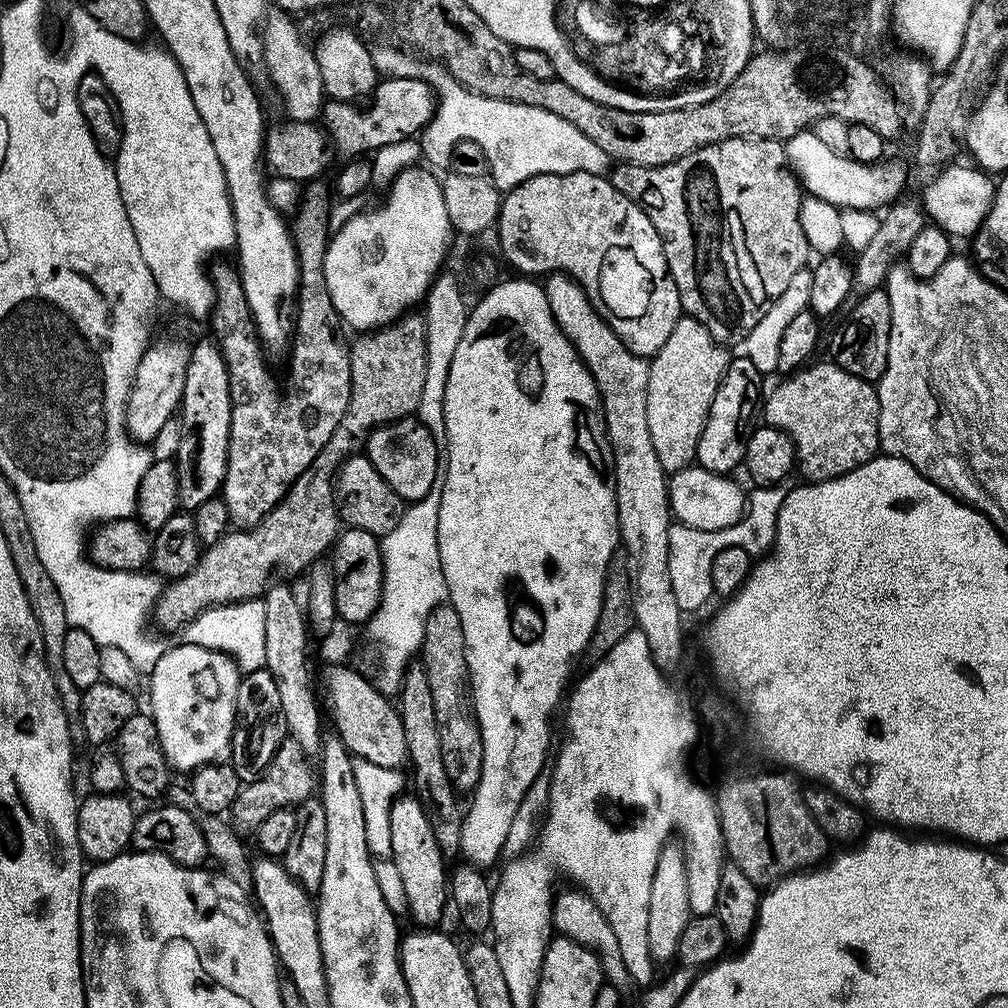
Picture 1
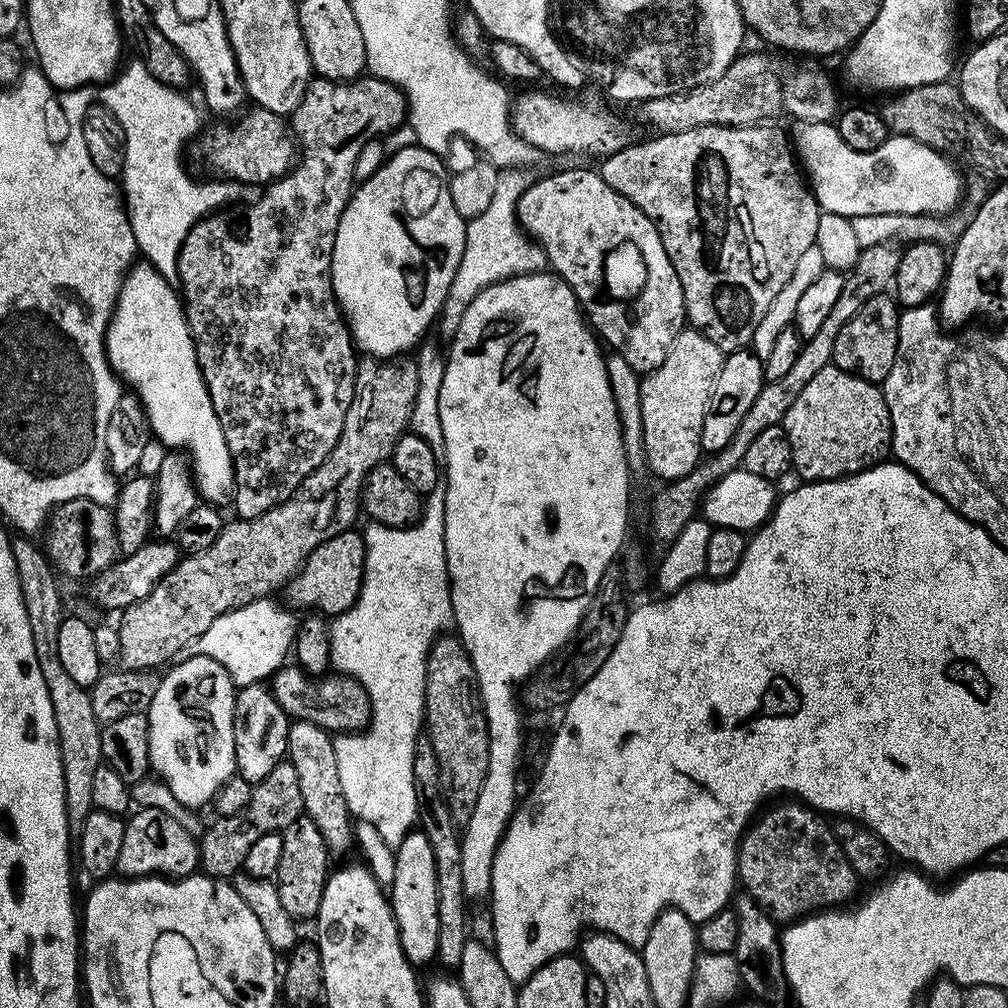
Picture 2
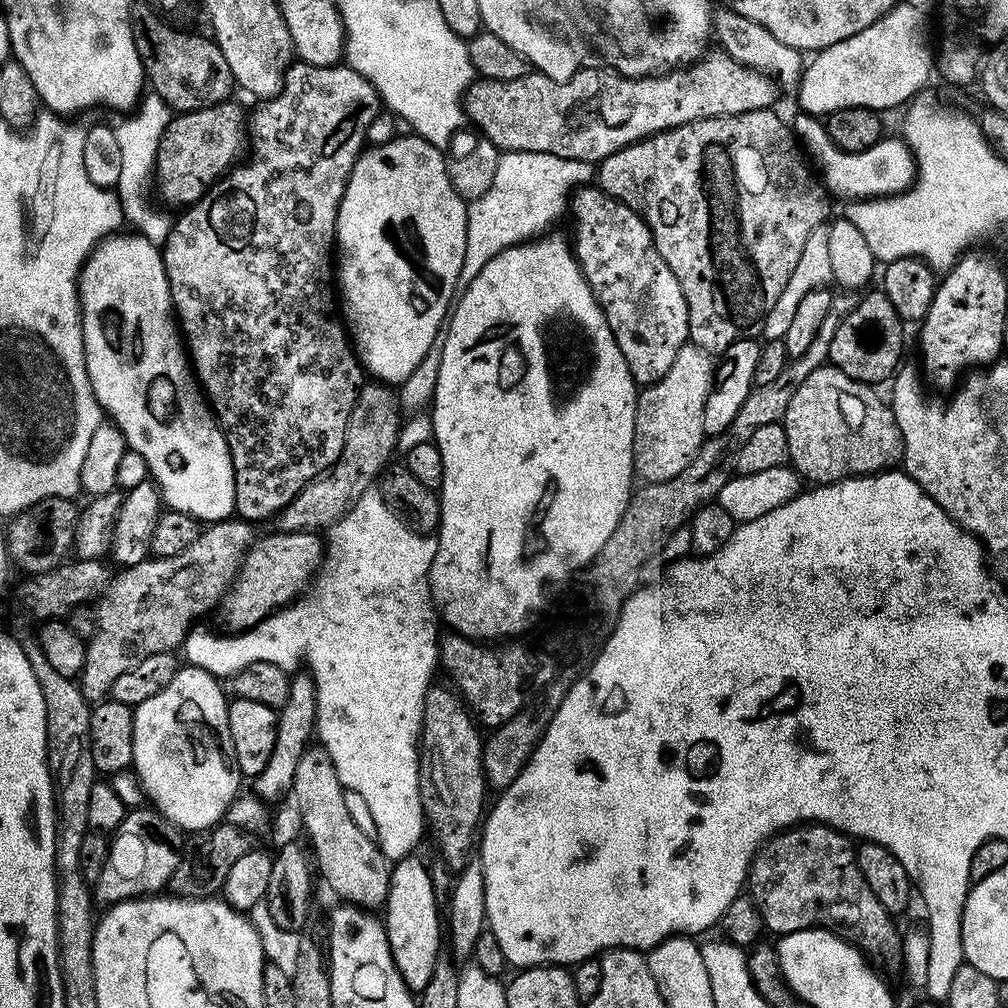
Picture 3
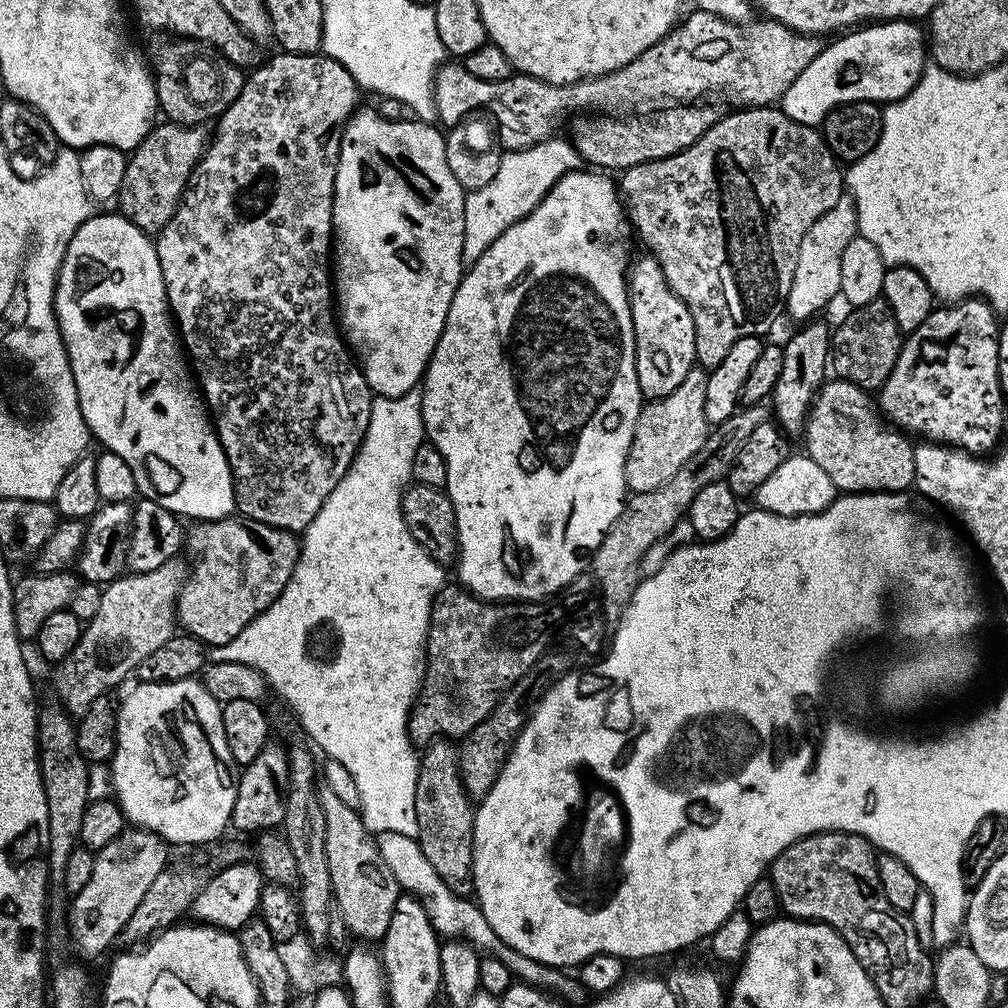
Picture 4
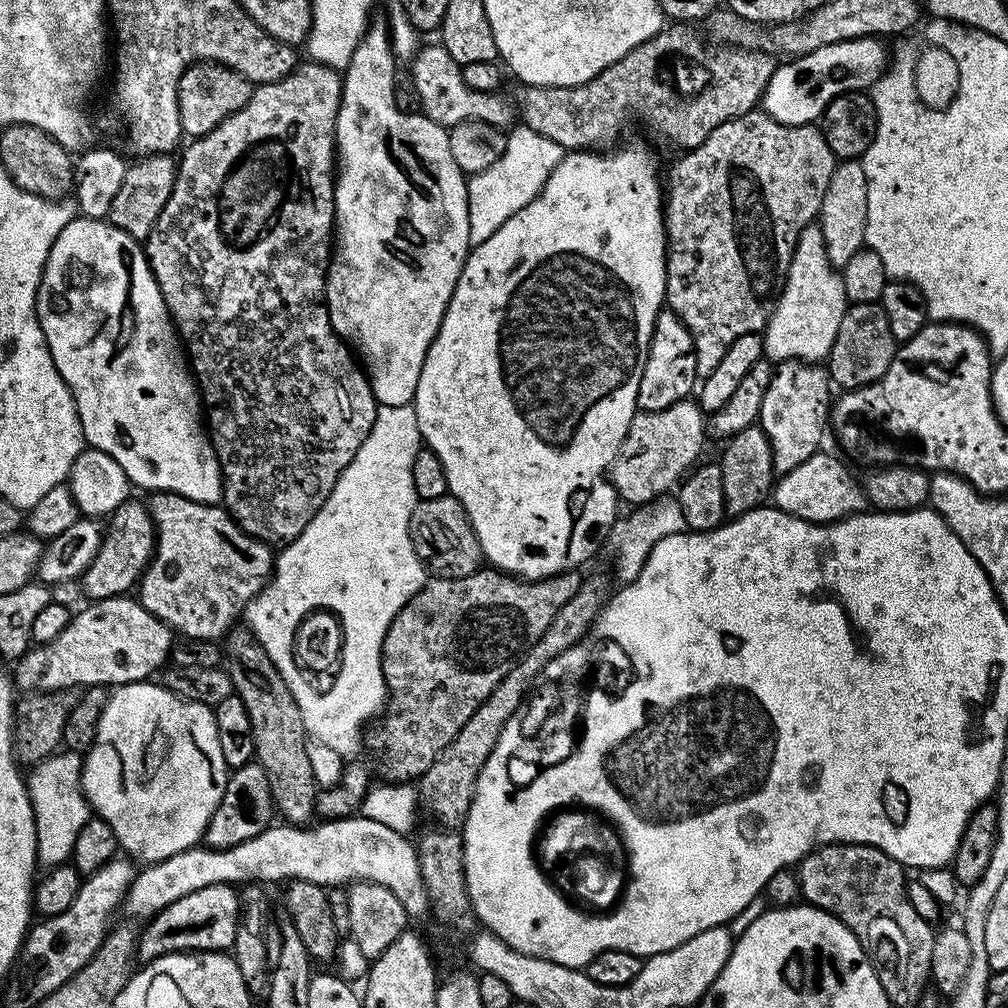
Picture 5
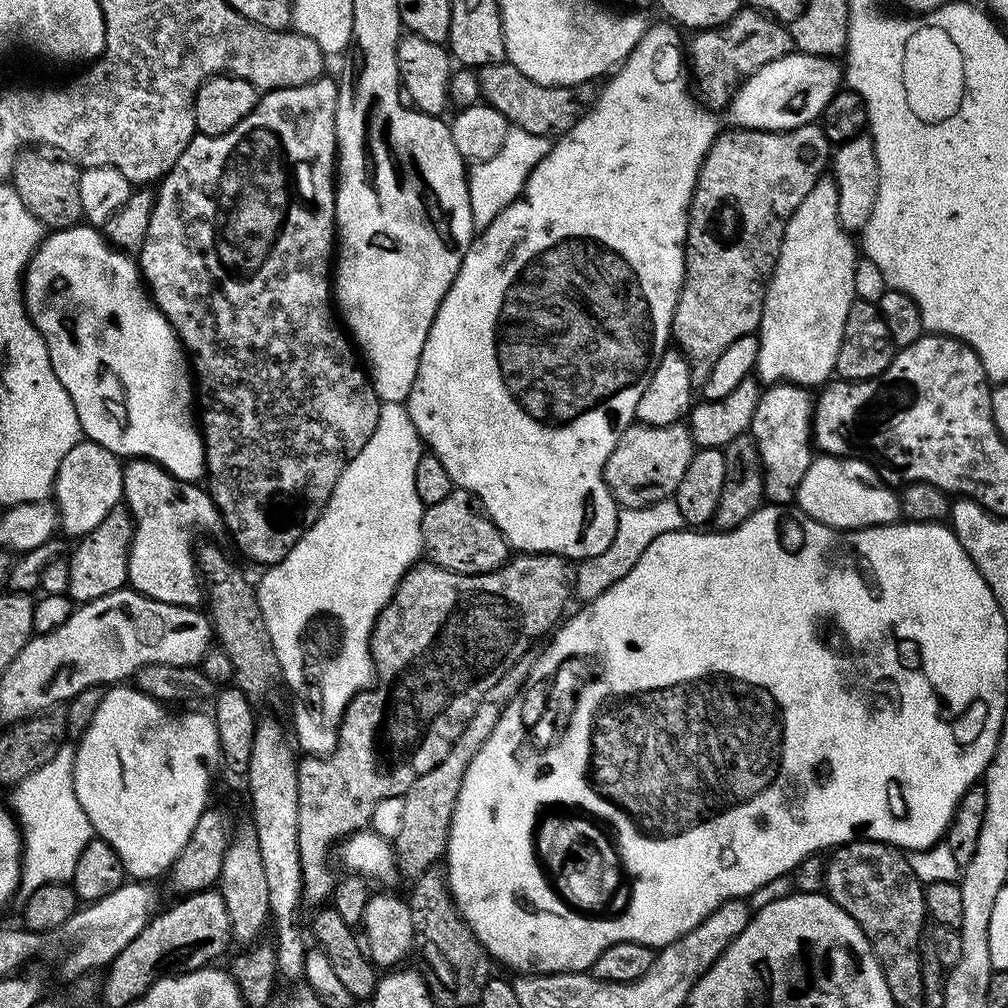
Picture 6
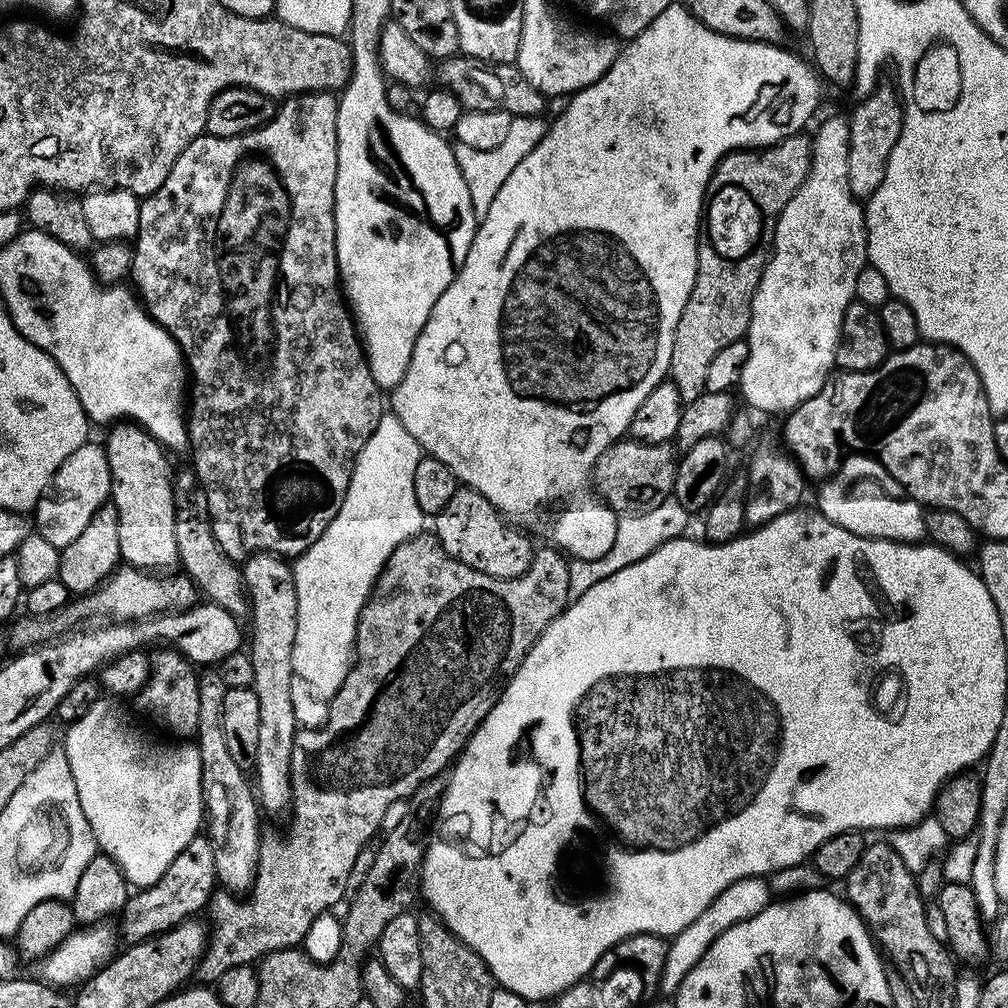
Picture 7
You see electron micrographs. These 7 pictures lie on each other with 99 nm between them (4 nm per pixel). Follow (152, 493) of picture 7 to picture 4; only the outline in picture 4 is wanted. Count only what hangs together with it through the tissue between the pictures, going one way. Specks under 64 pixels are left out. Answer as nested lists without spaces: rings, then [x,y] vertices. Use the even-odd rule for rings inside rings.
[[[240,518],[206,520],[193,523],[191,527],[186,532],[186,548],[192,551],[196,561],[190,564],[184,585],[180,587],[176,599],[176,619],[187,635],[201,640],[206,646],[228,644],[242,634],[253,618],[261,616],[276,601],[278,594],[282,594],[300,557],[300,540],[293,533],[265,524],[255,525],[255,536],[251,532],[253,529]]]

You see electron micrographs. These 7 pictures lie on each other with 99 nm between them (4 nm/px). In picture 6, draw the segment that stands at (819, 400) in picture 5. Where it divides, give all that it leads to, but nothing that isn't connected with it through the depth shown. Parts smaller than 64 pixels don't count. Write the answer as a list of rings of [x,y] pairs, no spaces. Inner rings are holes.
[[[773,384],[761,391],[758,410],[754,410],[750,435],[758,446],[764,471],[764,498],[769,504],[791,505],[796,499],[796,491],[806,470],[810,470],[812,465],[814,396],[808,392],[811,391],[799,384]]]

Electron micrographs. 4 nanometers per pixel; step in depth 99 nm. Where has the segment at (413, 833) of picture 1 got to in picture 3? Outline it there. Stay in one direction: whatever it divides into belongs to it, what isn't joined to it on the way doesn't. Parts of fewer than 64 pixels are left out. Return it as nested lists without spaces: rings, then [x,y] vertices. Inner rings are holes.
[[[413,854],[404,857],[403,860],[395,861],[391,869],[392,877],[388,883],[388,902],[386,911],[383,913],[384,929],[388,932],[388,941],[394,962],[406,982],[406,986],[414,994],[424,991],[426,982],[430,982],[430,974],[434,974],[434,966],[441,959],[440,936],[442,940],[442,912],[436,909],[438,897],[432,885],[432,874],[427,863],[419,860],[419,855]]]

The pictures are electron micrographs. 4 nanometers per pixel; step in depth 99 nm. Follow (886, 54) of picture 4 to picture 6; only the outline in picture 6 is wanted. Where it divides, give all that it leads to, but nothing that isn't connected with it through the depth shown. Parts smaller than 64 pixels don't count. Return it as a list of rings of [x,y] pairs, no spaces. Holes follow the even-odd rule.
[[[793,54],[764,65],[736,89],[726,114],[738,128],[760,128],[763,132],[785,132],[819,121],[824,107],[842,88],[842,68],[827,56]]]

